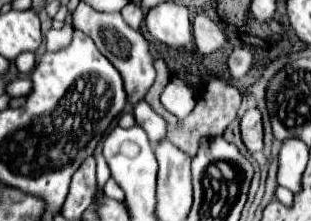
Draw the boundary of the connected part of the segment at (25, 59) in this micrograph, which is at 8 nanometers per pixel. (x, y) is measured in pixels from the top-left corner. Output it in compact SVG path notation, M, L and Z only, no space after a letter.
M20 53L16 59L16 67L20 73L32 73L36 63L36 55L34 53Z

